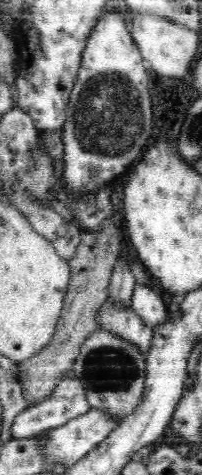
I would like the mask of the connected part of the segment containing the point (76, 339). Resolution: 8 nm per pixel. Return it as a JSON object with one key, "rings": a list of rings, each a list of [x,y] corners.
{"rings":[[[114,225],[100,232],[82,231],[76,255],[67,260],[71,276],[58,325],[54,329],[54,337],[36,355],[17,363],[16,379],[22,386],[22,394],[28,402],[28,407],[52,395],[58,382],[70,376],[70,370],[80,353],[82,344],[92,332],[99,329],[98,310],[109,299],[111,275],[122,248],[120,233]]]}

